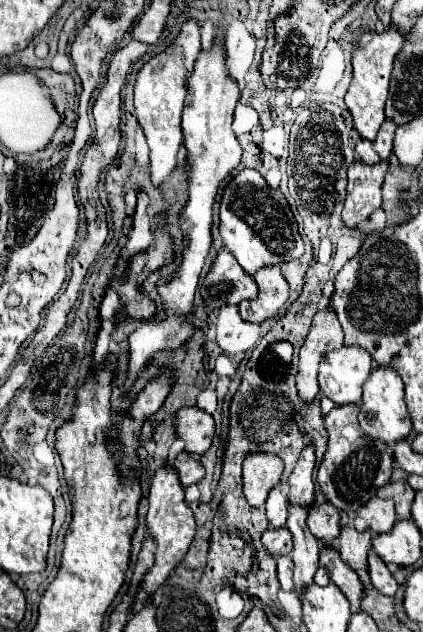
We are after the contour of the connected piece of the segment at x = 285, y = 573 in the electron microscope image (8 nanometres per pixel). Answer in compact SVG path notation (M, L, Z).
M279 556L279 558L277 558L277 578L279 578L283 590L293 590L291 574L293 574L291 556Z

